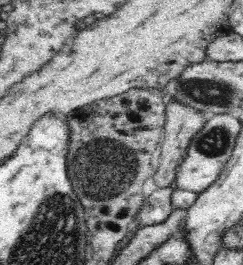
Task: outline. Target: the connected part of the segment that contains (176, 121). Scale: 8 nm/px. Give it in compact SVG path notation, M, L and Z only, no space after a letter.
M171 99L166 105L165 138L159 154L157 172L152 174L159 188L167 188L175 178L179 161L186 155L187 147L201 130L203 112Z

